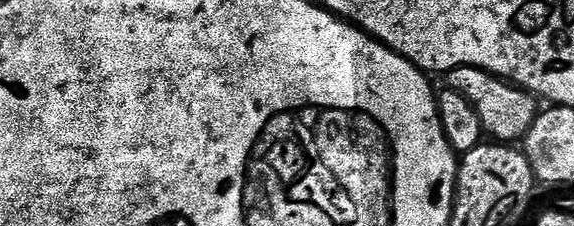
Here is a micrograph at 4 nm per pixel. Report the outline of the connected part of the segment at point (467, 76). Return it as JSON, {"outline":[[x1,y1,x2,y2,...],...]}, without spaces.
{"outline":[[461,66,455,70,447,70,444,75,445,85,451,90,455,90,470,102,478,115,482,125,483,135,490,134,495,143,514,144,525,139,526,133,532,128,534,119,540,113,539,103,533,94,528,94,524,90,519,90,517,86,511,86,510,83,496,78,494,75,484,72,480,68,471,66]]}

